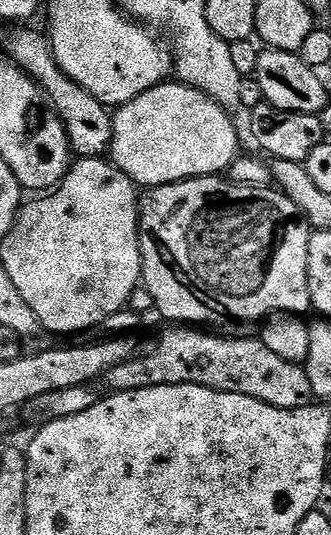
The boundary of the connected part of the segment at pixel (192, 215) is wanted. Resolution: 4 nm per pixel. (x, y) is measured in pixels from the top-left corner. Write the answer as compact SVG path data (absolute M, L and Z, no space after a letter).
M221 176L188 178L146 189L139 198L139 233L141 236L141 277L147 292L151 292L153 310L170 318L173 324L192 324L197 328L208 328L225 336L249 336L264 323L271 314L295 314L305 316L311 310L311 292L307 280L307 248L311 227L300 210L291 204L286 194L276 188L247 188L230 182Z

